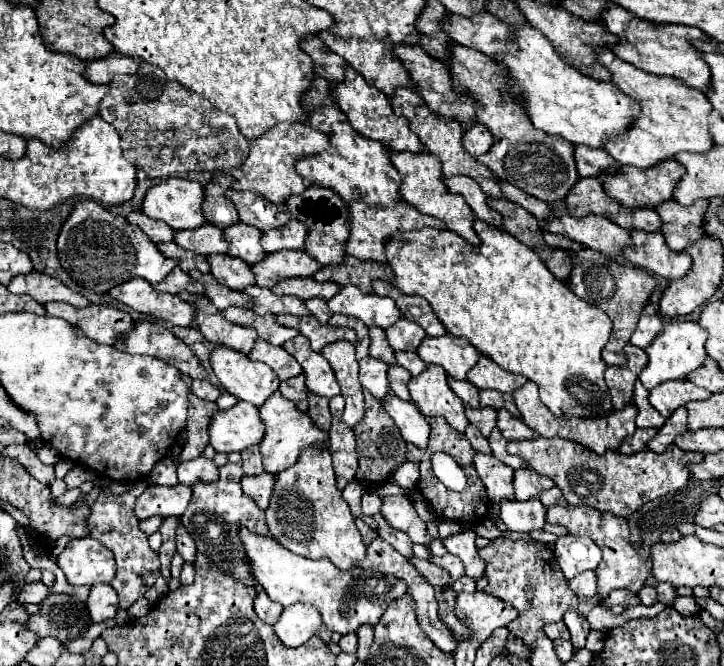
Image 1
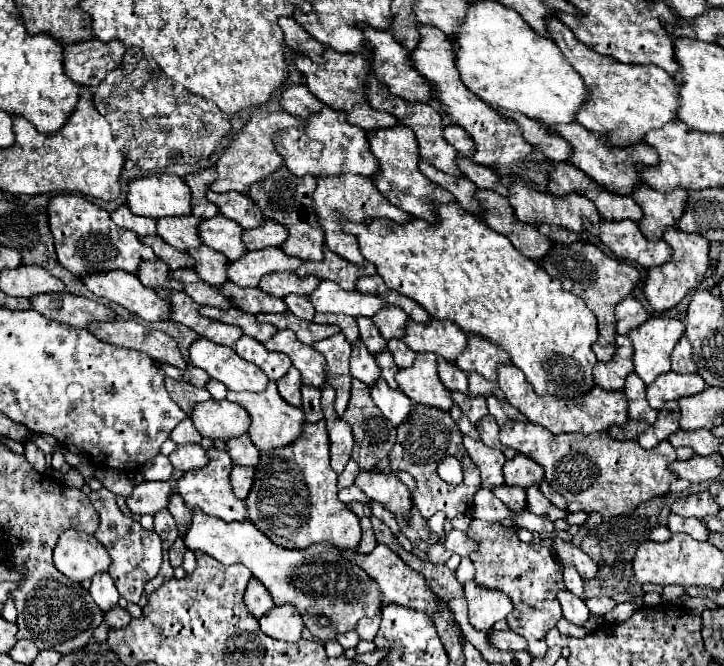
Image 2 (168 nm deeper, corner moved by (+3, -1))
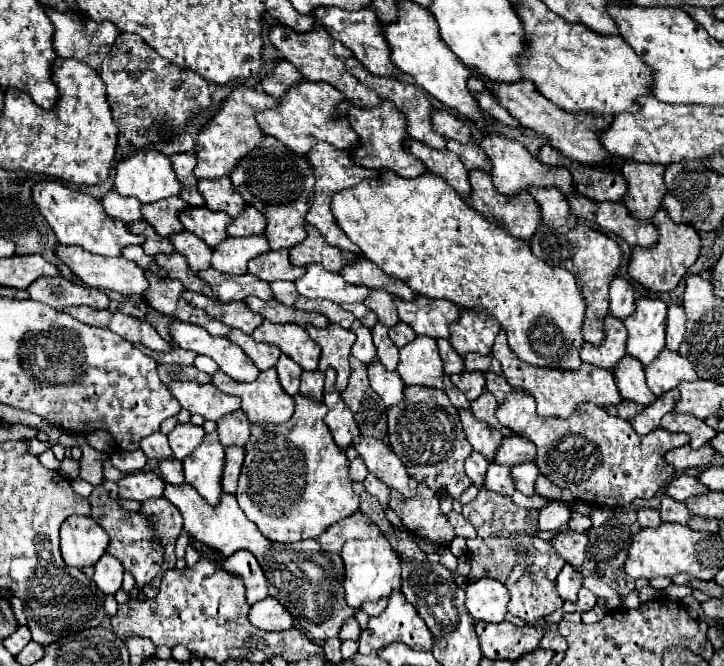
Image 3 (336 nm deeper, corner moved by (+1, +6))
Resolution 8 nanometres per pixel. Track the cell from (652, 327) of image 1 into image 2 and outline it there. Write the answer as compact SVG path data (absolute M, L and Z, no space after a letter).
M629 296L617 304L617 334L627 336L645 320L649 320L649 312L643 308L641 302L637 302L637 298Z

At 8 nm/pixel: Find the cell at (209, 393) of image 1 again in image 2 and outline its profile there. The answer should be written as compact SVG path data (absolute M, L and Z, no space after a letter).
M161 364L161 368L165 370L167 376L177 378L177 380L183 380L183 382L189 382L189 384L193 384L197 388L205 388L207 382L209 382L207 372L201 370L201 368L197 368L197 366L189 366L187 370L179 370L179 368L171 366L171 364Z

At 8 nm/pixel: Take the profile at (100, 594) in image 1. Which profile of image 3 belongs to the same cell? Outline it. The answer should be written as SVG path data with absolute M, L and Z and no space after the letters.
M103 553L103 557L95 563L95 575L93 581L103 593L117 593L121 589L123 581L123 565L109 553Z

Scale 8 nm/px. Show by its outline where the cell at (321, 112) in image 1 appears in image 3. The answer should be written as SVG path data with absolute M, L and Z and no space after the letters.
M279 59L273 65L273 71L261 79L261 87L265 93L279 99L291 85L295 85L301 79L295 65L291 65L287 59Z

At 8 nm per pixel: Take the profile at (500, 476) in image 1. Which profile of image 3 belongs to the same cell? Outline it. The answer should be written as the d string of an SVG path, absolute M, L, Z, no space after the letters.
M459 409L459 415L461 415L463 431L465 431L469 443L473 445L473 449L483 453L489 461L493 461L495 451L497 451L499 441L501 441L503 435L497 429L491 429L485 421L479 421L471 413L471 409Z

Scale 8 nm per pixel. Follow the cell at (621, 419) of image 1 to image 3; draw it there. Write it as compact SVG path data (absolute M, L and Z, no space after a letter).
M503 329L495 337L493 357L501 361L503 373L505 373L507 381L513 387L525 389L525 391L529 391L535 397L537 413L543 415L543 417L569 417L575 411L575 407L579 403L583 403L583 401L595 403L599 407L605 407L609 403L613 403L613 405L621 403L621 395L617 391L617 385L613 381L613 373L611 371L599 369L599 367L587 365L587 363L583 363L575 371L567 371L567 369L539 369L535 365L523 365L523 361L519 361L519 357L515 357L511 347L507 345L507 335L503 333Z

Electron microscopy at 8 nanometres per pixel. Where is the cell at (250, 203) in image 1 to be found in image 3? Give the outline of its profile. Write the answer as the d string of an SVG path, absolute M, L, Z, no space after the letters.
M227 177L199 179L197 189L205 199L205 207L211 211L225 211L227 215L237 217L247 205Z

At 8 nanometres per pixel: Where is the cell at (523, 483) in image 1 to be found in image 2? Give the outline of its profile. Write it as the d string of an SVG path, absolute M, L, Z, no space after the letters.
M517 454L513 460L507 460L503 466L503 474L507 486L529 488L529 484L543 482L543 468L523 454Z

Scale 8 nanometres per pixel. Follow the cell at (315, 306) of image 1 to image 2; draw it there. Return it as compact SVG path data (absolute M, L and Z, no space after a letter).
M291 294L291 296L285 296L283 300L285 300L285 304L289 306L289 312L293 312L295 316L299 316L299 318L303 318L303 320L313 322L315 308L313 308L313 304L309 304L307 296L297 296L297 294Z

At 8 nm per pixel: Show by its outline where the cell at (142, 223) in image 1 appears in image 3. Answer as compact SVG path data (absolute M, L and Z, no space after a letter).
M109 191L103 195L101 205L105 207L107 215L113 219L119 219L123 223L131 223L131 221L141 221L141 203L135 197L123 197L117 195L115 191Z

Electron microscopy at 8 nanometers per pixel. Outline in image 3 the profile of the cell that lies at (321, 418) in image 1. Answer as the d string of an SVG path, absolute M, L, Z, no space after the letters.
M303 371L299 393L315 401L323 401L323 379L325 379L325 373L321 371Z

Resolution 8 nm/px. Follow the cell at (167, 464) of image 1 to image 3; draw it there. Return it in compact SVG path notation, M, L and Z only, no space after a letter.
M159 431L159 433L153 433L151 437L145 437L145 439L141 441L141 449L145 451L145 455L147 455L149 459L157 459L157 461L167 459L167 457L173 455L173 453L171 453L171 447L169 447L169 443L167 443L167 435L163 435L161 431Z

